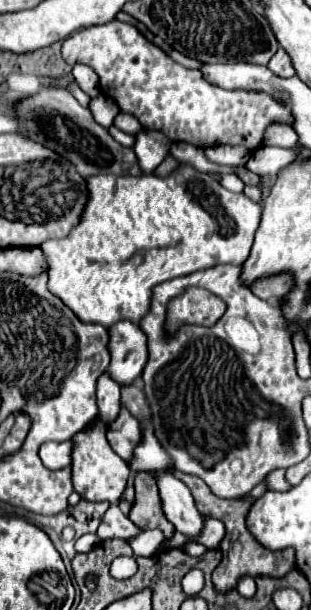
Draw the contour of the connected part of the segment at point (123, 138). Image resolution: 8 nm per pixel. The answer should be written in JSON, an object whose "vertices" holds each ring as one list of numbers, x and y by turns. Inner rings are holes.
{"vertices":[[114,125,108,129,110,131,110,135,120,143,120,145,126,145,126,147,134,147,134,141,136,141,136,137,134,135,128,135,128,133,124,133,124,131,120,131,120,129,116,129]]}

